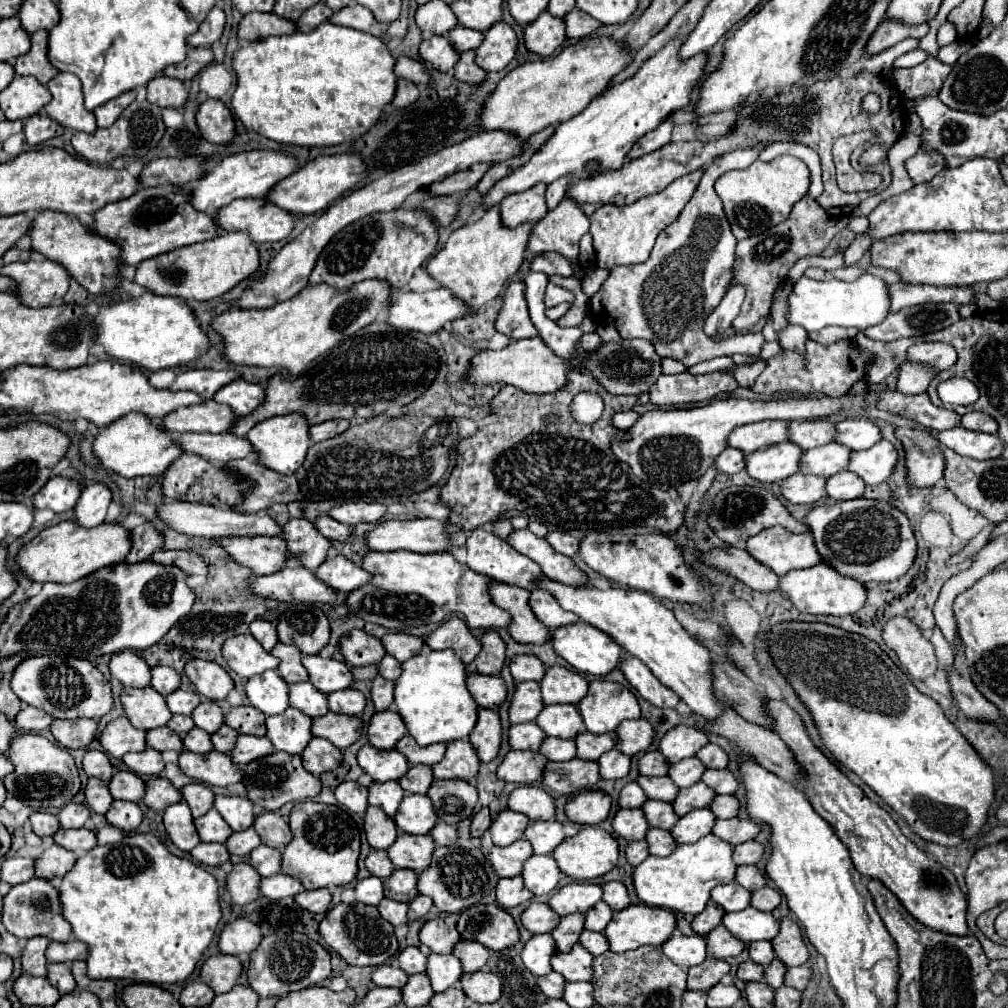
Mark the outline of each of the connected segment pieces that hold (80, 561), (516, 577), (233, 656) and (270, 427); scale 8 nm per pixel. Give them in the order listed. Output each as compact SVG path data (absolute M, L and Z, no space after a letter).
M64 520L64 522L58 522L56 526L44 528L32 542L28 542L18 552L16 562L24 570L24 574L34 582L66 584L66 582L84 578L104 566L122 562L128 552L130 552L130 534L126 534L126 528L122 524L102 522L100 526L84 528L84 526L78 526L78 522L74 520Z
M476 528L474 532L470 532L466 548L468 548L468 556L466 556L468 568L472 568L478 574L486 574L486 576L490 576L498 582L506 582L506 584L512 584L512 586L522 586L528 592L532 592L534 586L530 586L530 582L534 578L546 578L542 574L542 570L538 570L536 562L530 562L530 558L524 558L522 554L518 554L506 540L498 538L496 534L490 534L482 528Z
M252 634L228 638L222 646L222 656L226 658L228 666L246 680L262 674L264 670L276 670L280 664L280 660L266 652Z
M286 414L278 418L268 418L266 422L256 424L246 438L252 442L254 450L260 454L260 462L272 470L278 470L280 474L294 474L298 466L302 466L306 458L306 450L312 446L310 442L310 424L302 414Z

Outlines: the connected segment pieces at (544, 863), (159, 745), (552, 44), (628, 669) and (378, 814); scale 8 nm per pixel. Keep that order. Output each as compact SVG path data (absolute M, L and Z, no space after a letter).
M530 856L524 862L522 878L524 878L524 886L534 896L542 896L556 888L560 880L560 870L552 856Z
M154 728L150 732L146 732L146 744L158 752L164 750L182 750L182 738L178 734L174 734L170 728Z
M542 12L534 22L524 28L524 44L530 52L546 58L552 56L566 40L564 20Z
M626 654L620 664L620 670L624 672L626 680L638 690L638 694L642 698L646 698L650 704L654 704L658 708L676 708L678 706L678 702L680 702L678 694L674 694L670 688L662 686L662 682L638 658Z
M368 806L364 814L364 830L366 830L368 844L376 850L386 850L398 836L394 820L388 818L376 806Z

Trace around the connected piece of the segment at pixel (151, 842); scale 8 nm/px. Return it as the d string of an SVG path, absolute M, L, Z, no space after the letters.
M126 834L120 842L94 846L78 858L74 870L62 878L58 888L62 916L70 922L76 940L88 944L88 976L92 980L132 980L148 984L176 984L186 980L196 968L202 952L214 938L220 904L218 884L204 868L174 856L152 834Z

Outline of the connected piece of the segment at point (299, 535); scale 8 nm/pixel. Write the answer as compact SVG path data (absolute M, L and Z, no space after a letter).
M306 518L290 520L284 526L284 538L288 542L290 558L298 558L298 562L310 570L318 568L326 560L328 550L332 548L332 540L320 534L314 522Z

